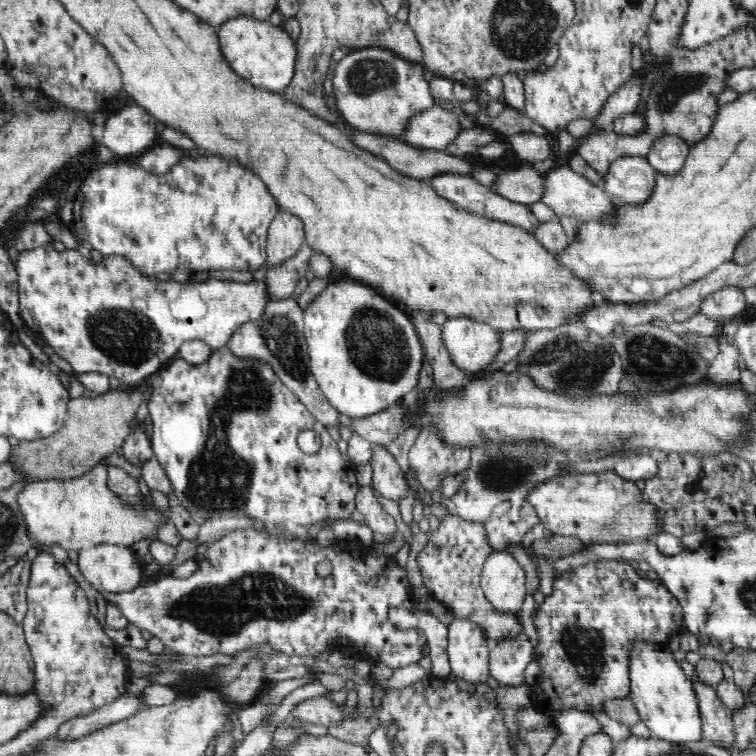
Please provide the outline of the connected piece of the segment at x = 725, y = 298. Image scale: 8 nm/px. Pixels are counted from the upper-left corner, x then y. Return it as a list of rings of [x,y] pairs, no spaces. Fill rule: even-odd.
[[[725,287],[709,294],[700,304],[700,312],[708,318],[723,324],[738,315],[746,306],[743,289],[740,287]]]

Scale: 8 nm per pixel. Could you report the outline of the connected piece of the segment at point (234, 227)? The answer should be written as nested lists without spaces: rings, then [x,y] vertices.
[[[208,154],[208,160],[198,160],[190,158],[180,158],[178,164],[174,164],[168,172],[157,175],[142,170],[140,165],[112,165],[100,166],[96,170],[88,172],[88,178],[84,178],[82,186],[78,188],[78,204],[80,204],[80,216],[76,220],[76,206],[74,206],[74,232],[77,236],[86,238],[94,249],[103,255],[118,255],[119,258],[128,259],[132,266],[136,267],[143,275],[152,276],[152,274],[160,274],[160,272],[208,272],[208,270],[246,270],[246,272],[254,272],[258,270],[262,264],[267,262],[266,245],[267,232],[272,219],[280,211],[278,203],[274,201],[274,197],[268,193],[267,186],[256,176],[249,168],[244,168],[238,164],[236,160],[226,160],[218,158],[215,154]]]

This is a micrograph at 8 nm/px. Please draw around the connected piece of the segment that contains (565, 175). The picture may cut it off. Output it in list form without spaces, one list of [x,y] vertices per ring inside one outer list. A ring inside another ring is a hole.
[[[563,166],[559,169],[551,169],[543,175],[543,189],[542,200],[540,202],[548,205],[554,211],[556,216],[568,216],[570,218],[576,218],[578,221],[587,221],[594,219],[611,219],[613,212],[615,211],[616,204],[611,199],[606,198],[604,192],[599,187],[586,179],[586,177],[572,171],[570,166]]]

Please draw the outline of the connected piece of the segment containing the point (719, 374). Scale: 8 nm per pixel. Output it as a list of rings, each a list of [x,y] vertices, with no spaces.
[[[721,326],[719,333],[717,336],[719,353],[713,360],[707,376],[708,380],[714,381],[716,385],[731,385],[740,380],[738,360],[740,360],[741,354],[734,343],[728,342]]]

